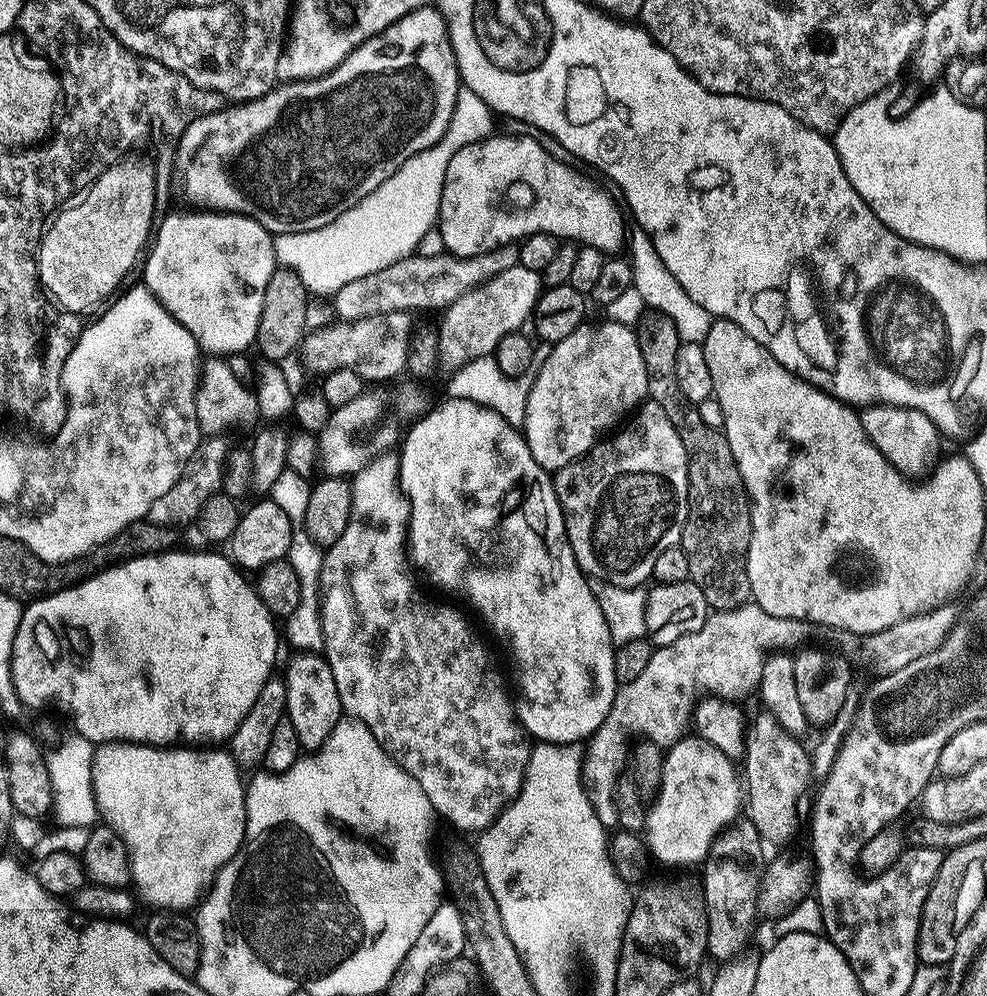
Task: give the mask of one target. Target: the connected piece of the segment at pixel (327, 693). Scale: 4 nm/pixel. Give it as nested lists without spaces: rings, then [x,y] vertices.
[[[296,654],[293,657],[288,664],[288,674],[283,677],[288,707],[286,719],[294,726],[301,749],[305,753],[316,754],[327,743],[334,726],[342,719],[338,686],[327,659],[312,654]]]

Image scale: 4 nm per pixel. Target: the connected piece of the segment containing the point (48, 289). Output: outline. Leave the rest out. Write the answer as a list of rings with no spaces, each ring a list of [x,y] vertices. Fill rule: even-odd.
[[[126,165],[104,171],[85,191],[80,204],[63,207],[51,219],[38,242],[41,287],[65,312],[84,314],[102,300],[107,301],[147,247],[154,228],[154,206],[158,203],[155,169]]]

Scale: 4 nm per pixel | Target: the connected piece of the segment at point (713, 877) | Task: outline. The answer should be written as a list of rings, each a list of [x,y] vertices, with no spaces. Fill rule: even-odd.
[[[751,826],[725,831],[713,844],[709,857],[705,860],[704,868],[704,900],[702,906],[707,916],[707,948],[711,959],[719,962],[729,962],[739,957],[754,930],[754,922],[758,920],[757,894],[760,892],[761,878],[763,876],[766,859],[764,860],[764,847],[758,831]]]

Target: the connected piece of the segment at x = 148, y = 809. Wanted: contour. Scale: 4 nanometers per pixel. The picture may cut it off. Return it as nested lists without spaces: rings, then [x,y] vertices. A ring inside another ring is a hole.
[[[117,742],[115,744],[101,744],[93,751],[92,754],[92,785],[94,786],[94,798],[96,799],[96,806],[99,812],[99,819],[103,821],[107,827],[114,829],[118,834],[118,838],[122,838],[122,842],[126,842],[126,850],[130,854],[132,859],[132,884],[135,891],[138,893],[139,899],[144,900],[148,904],[153,904],[151,907],[156,910],[192,910],[197,907],[198,901],[205,895],[207,889],[211,888],[213,880],[216,879],[216,875],[220,872],[222,866],[226,866],[226,862],[230,862],[230,858],[234,858],[234,854],[238,854],[238,850],[242,846],[244,841],[244,835],[246,834],[246,806],[244,805],[244,794],[246,791],[245,781],[240,781],[240,775],[242,775],[242,769],[239,764],[236,763],[234,757],[232,757],[231,751],[224,750],[216,746],[153,746],[150,744],[130,744],[127,742]]]

